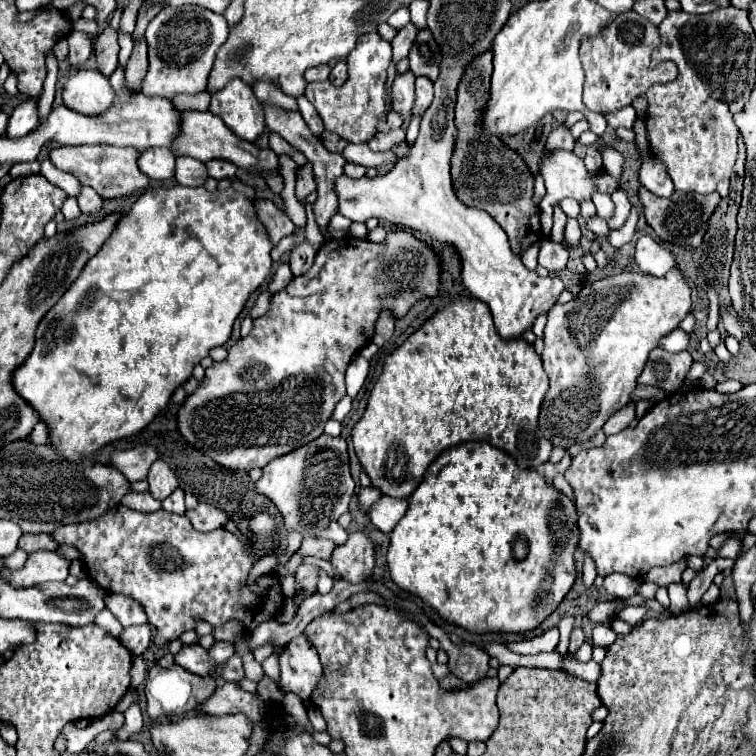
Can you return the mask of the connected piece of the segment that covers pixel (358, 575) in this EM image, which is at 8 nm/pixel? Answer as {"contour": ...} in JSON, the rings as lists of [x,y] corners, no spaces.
{"contour":[[[350,533],[348,541],[336,547],[332,563],[342,579],[350,583],[360,583],[372,577],[374,545],[364,533]]]}

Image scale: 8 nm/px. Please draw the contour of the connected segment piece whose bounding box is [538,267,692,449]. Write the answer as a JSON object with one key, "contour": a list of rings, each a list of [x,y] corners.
{"contour":[[[674,267],[666,277],[650,277],[646,273],[624,271],[610,275],[606,279],[584,285],[580,293],[564,305],[554,305],[548,311],[548,323],[544,329],[544,369],[550,377],[550,389],[542,401],[540,409],[540,431],[564,449],[586,443],[602,425],[630,401],[636,379],[648,359],[648,353],[658,345],[658,341],[678,329],[680,321],[692,311],[692,291],[684,273]]]}

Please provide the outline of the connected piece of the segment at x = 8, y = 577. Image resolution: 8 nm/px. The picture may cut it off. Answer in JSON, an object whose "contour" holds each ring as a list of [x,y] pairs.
{"contour":[[[36,551],[30,553],[24,567],[8,571],[4,577],[6,583],[16,587],[34,587],[48,581],[66,581],[70,561],[60,557],[56,551]]]}

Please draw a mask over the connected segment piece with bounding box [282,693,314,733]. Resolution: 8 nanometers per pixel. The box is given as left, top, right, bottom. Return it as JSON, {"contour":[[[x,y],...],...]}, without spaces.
{"contour":[[[286,693],[284,695],[284,701],[282,701],[282,705],[284,705],[284,709],[294,717],[294,721],[296,721],[296,725],[304,725],[306,729],[308,729],[308,733],[312,733],[314,729],[310,727],[310,721],[308,721],[308,717],[306,717],[306,709],[304,709],[304,703],[302,701],[298,701],[298,697],[294,697],[292,693]]]}

